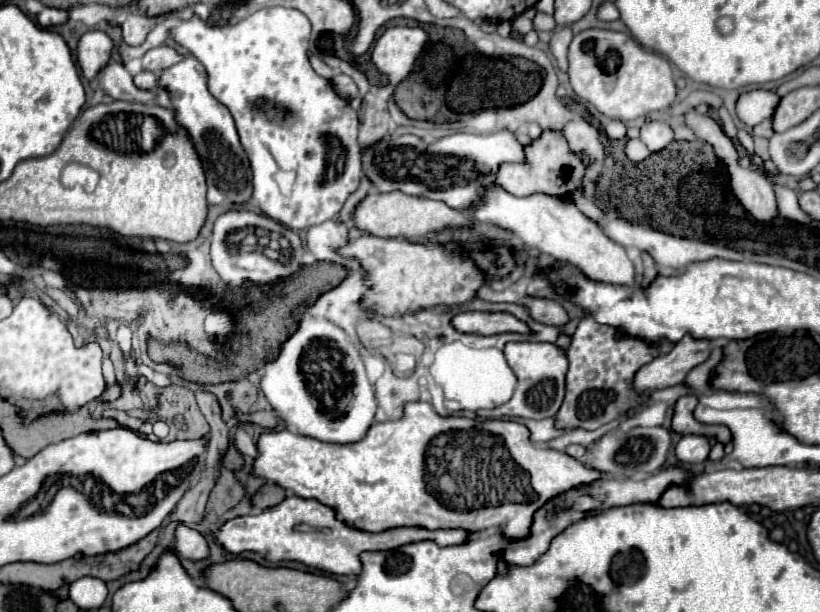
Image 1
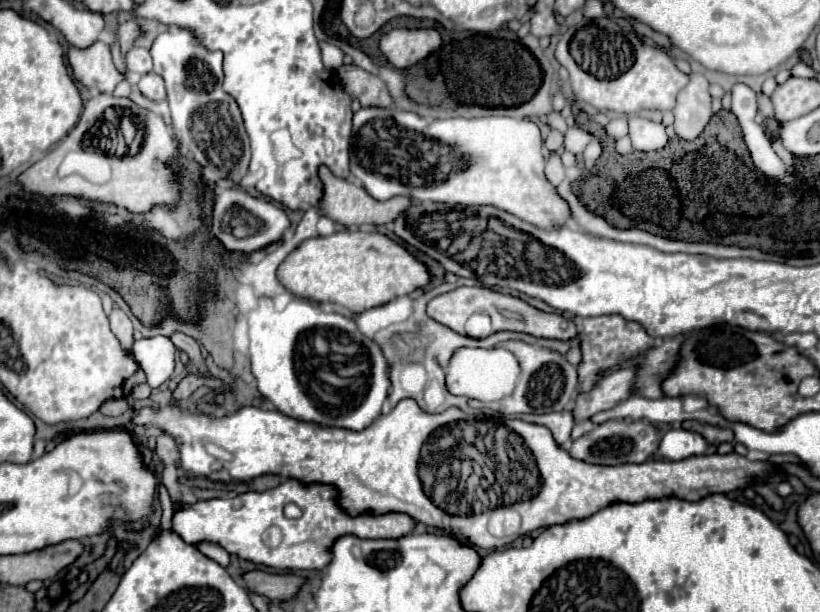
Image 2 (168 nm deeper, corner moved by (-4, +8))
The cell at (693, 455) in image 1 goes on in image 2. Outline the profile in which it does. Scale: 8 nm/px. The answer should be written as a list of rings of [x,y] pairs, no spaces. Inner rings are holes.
[[[673,428],[665,432],[659,444],[659,454],[667,460],[683,460],[691,456],[701,456],[707,450],[707,440],[701,434]]]

